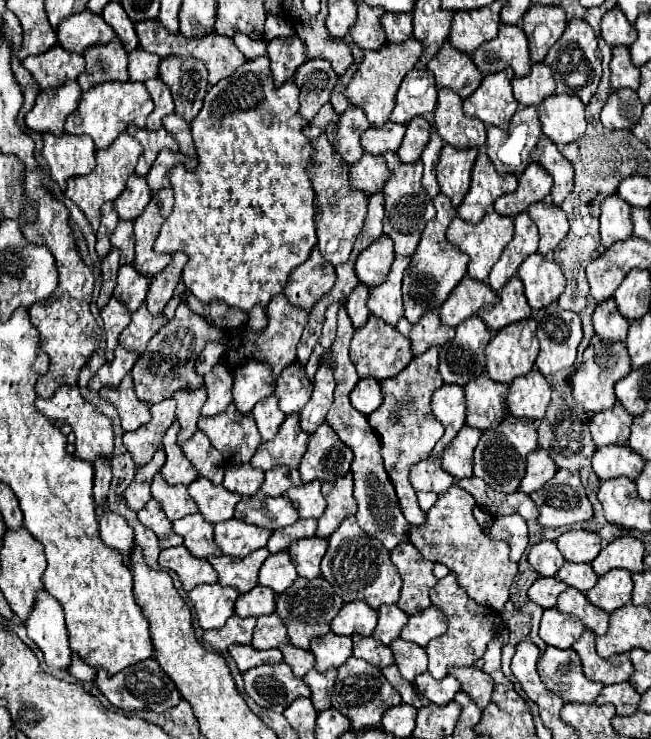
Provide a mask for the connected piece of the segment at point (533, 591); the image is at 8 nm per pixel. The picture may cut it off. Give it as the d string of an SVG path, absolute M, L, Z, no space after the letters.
M539 576L534 585L528 589L528 599L538 603L544 609L552 609L556 607L558 595L562 593L568 586L556 577Z

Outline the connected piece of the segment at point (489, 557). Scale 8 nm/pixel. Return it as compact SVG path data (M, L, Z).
M452 485L452 491L438 495L436 505L426 513L424 525L410 525L410 543L420 551L424 559L432 563L446 565L456 575L458 585L468 593L470 599L474 599L480 605L502 611L504 603L508 601L508 589L510 589L510 583L518 571L518 565L508 559L510 545L506 541L494 541L484 533L484 529L478 525L478 521L472 515L474 507L476 507L476 501L472 499L472 495L468 495L468 491Z

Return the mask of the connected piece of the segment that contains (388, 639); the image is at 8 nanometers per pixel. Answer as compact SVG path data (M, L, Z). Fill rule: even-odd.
M398 605L380 607L378 625L376 625L376 631L372 633L372 637L384 645L390 645L394 639L400 637L400 631L406 623L408 623L408 615Z

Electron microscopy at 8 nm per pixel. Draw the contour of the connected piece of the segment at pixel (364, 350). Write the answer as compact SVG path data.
M370 315L368 323L354 331L354 337L350 341L350 359L356 365L360 377L372 377L372 379L382 381L382 379L388 379L400 373L412 361L412 353L410 353L408 339L404 339L396 331L396 327Z

